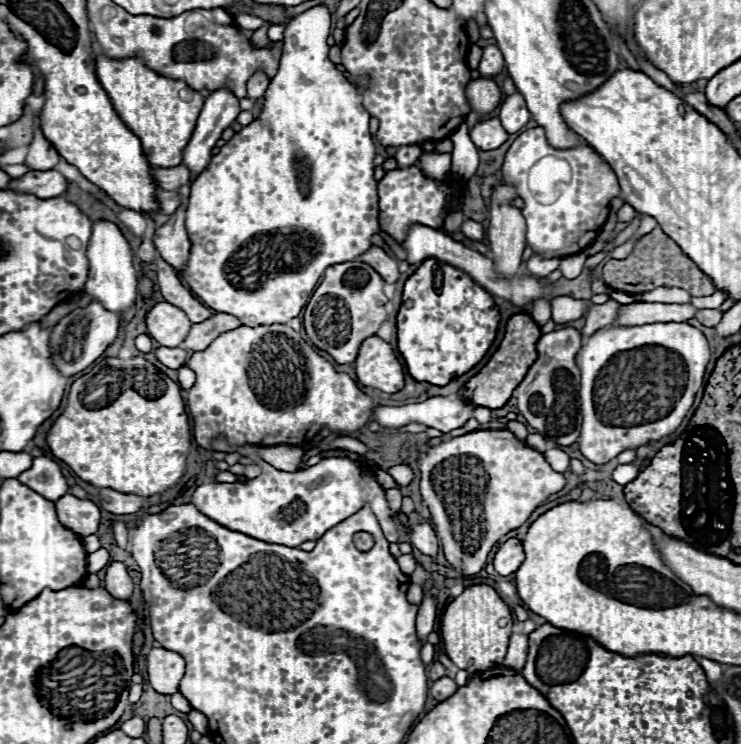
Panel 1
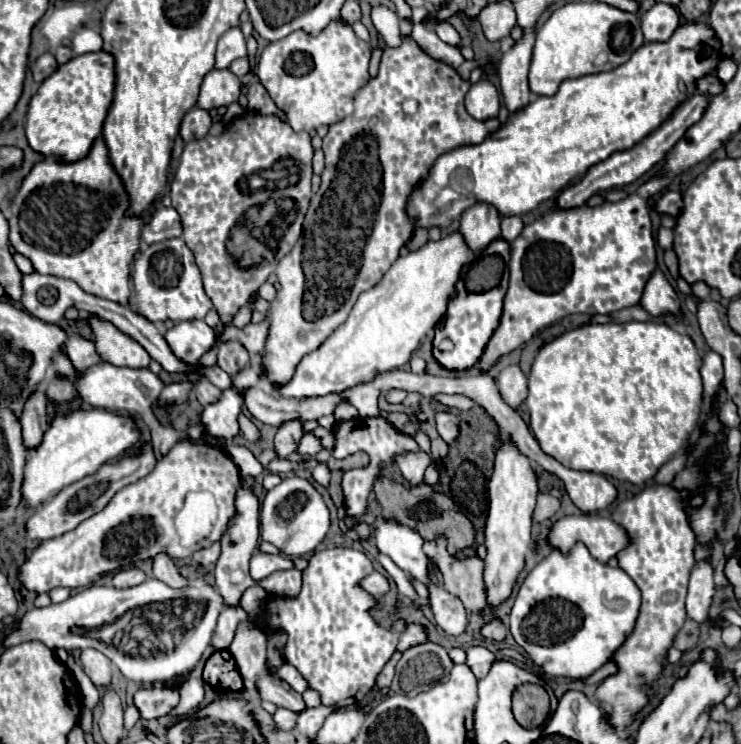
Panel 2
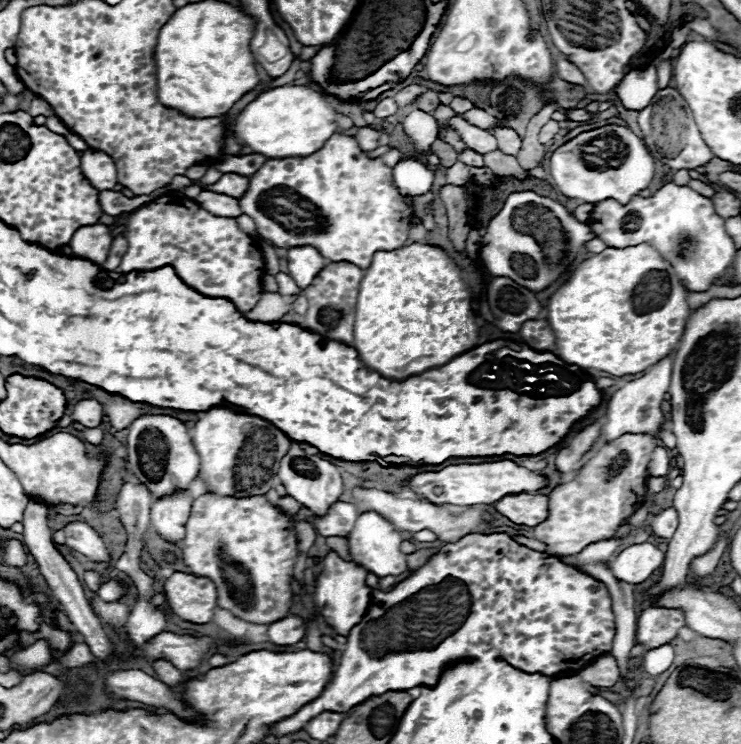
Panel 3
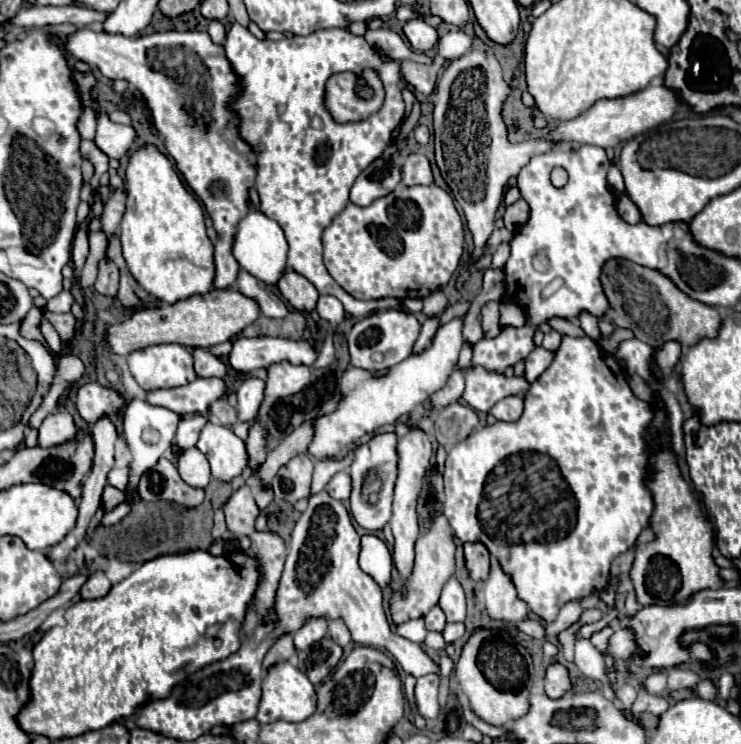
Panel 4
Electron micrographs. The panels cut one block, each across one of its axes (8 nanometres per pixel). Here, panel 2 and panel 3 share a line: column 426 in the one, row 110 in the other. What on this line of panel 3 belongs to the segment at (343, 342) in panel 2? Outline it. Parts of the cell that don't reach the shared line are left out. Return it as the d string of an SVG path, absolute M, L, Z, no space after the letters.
M280 86L252 100L234 122L234 136L242 146L266 158L300 158L316 152L336 132L336 112L324 94L310 86Z

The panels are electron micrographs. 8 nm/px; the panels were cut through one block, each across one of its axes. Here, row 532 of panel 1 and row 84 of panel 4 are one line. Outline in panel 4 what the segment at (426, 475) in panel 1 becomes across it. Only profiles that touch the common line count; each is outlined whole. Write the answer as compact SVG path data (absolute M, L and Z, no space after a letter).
M470 50L458 60L452 60L436 84L434 104L434 154L436 166L450 186L452 196L462 206L468 228L474 236L474 260L482 254L488 236L494 228L494 214L504 198L510 178L516 178L522 166L536 154L546 154L562 144L550 144L540 138L540 150L526 150L526 146L510 144L506 126L500 116L502 104L510 94L510 86L502 78L500 64L494 56L482 50Z

